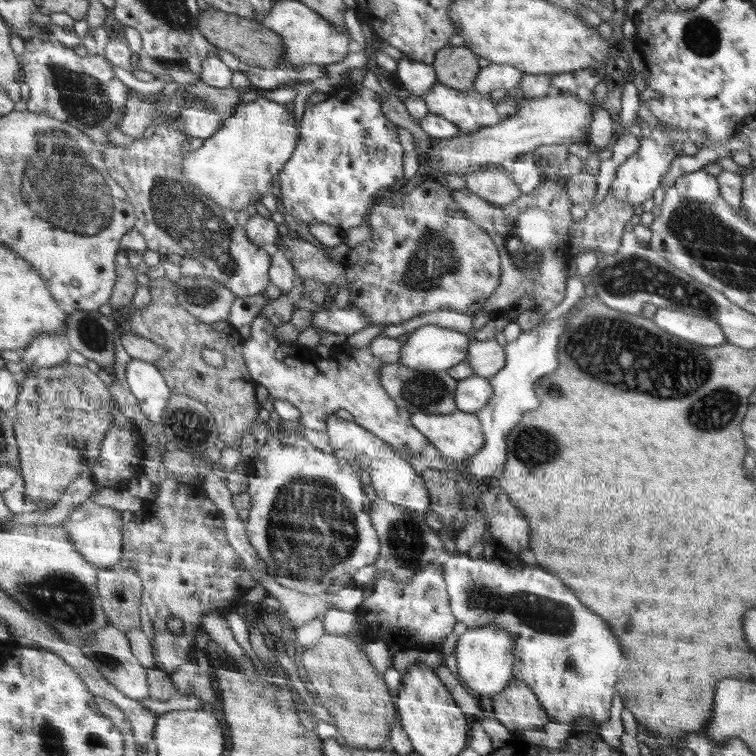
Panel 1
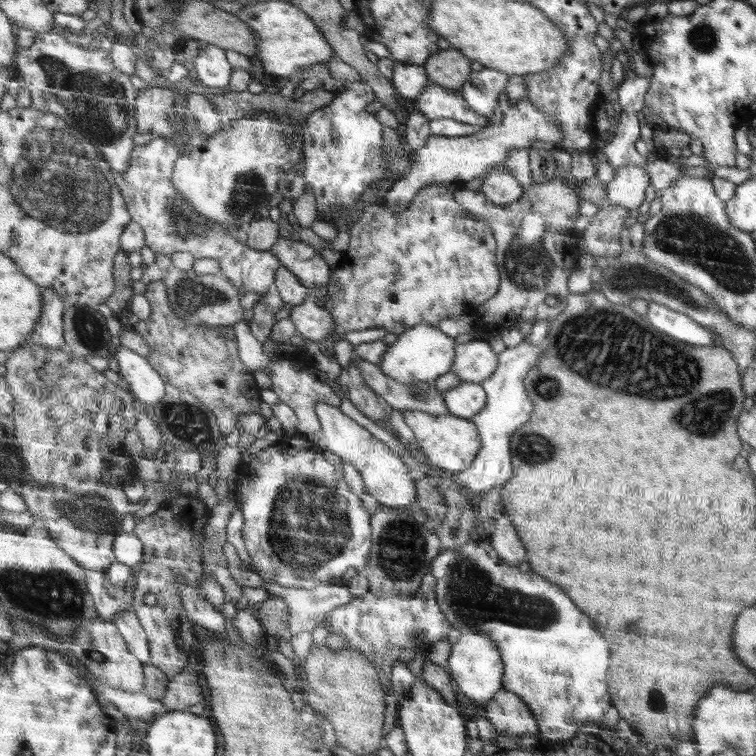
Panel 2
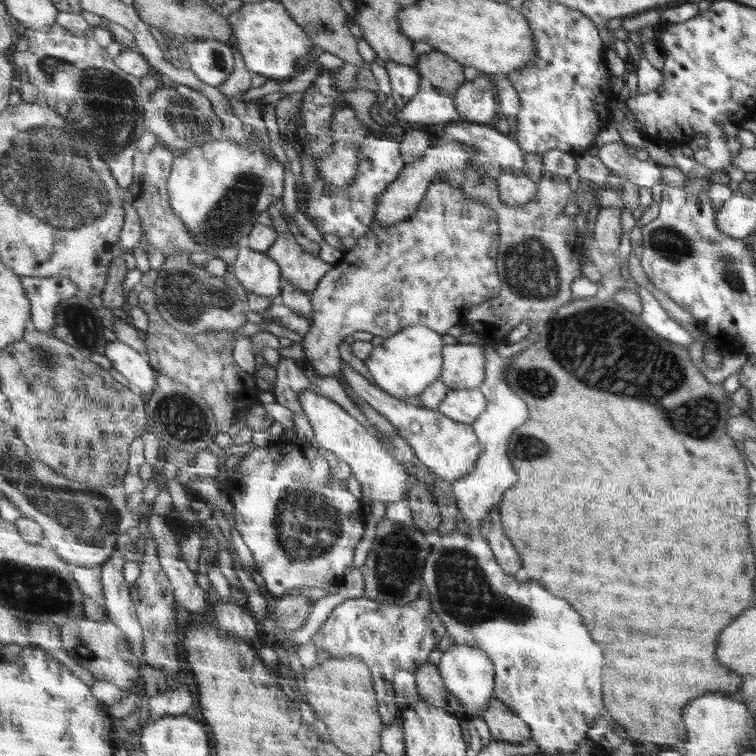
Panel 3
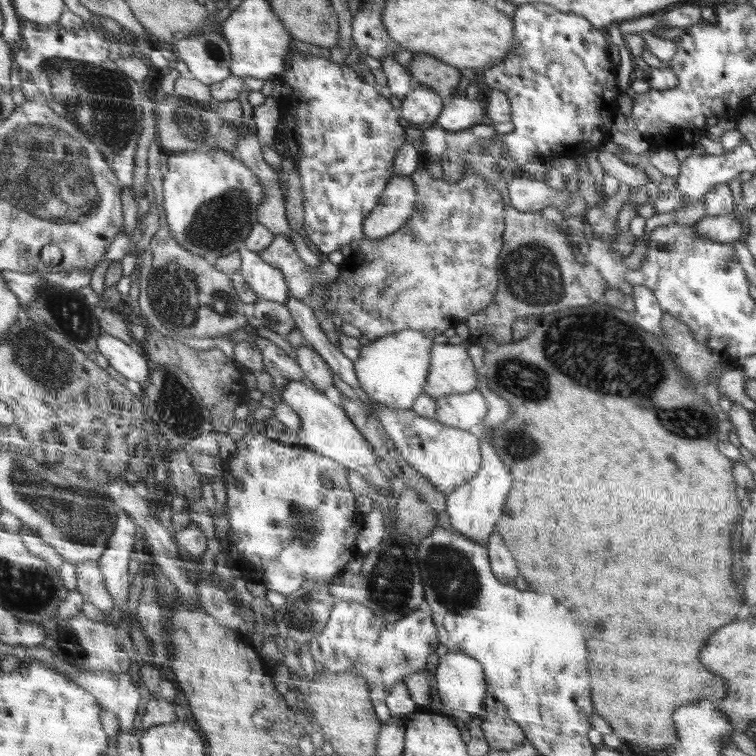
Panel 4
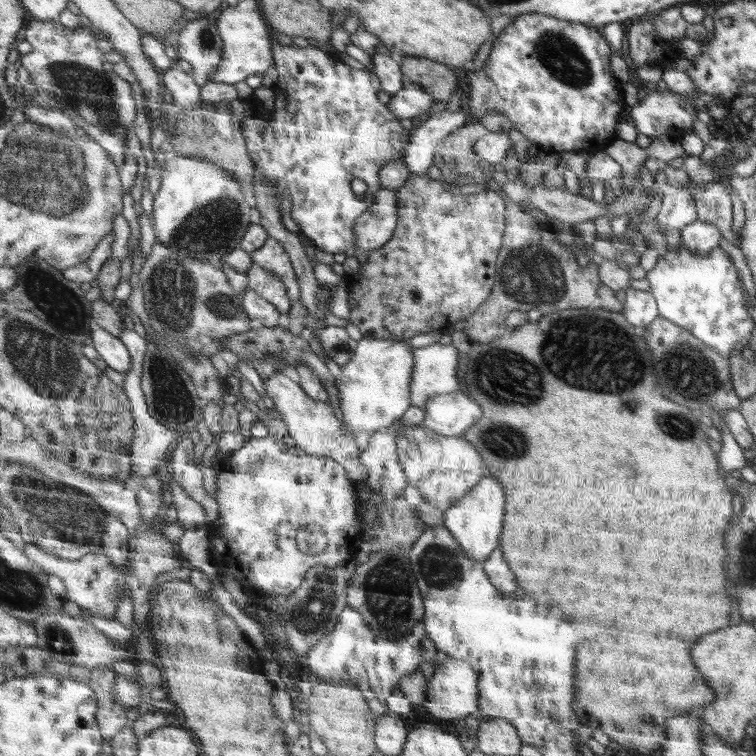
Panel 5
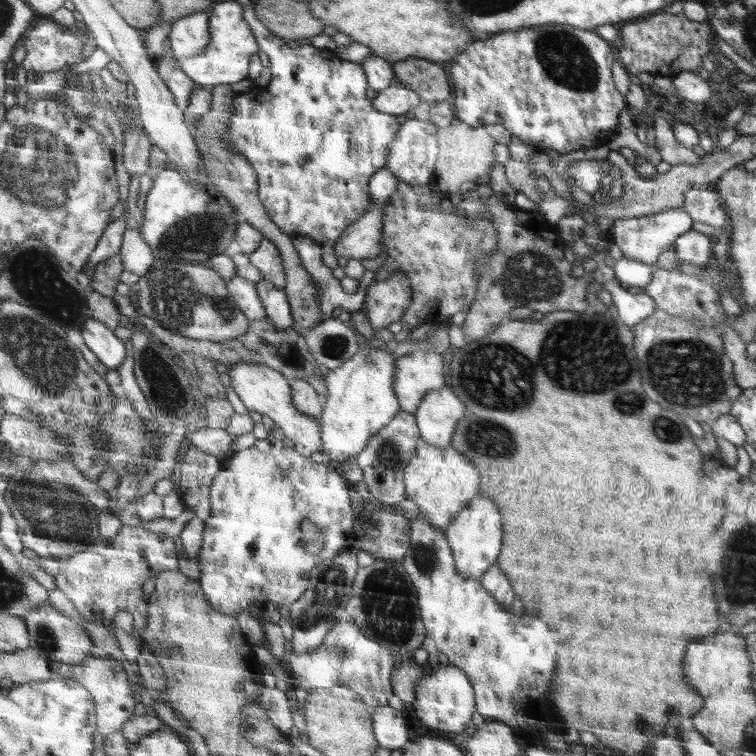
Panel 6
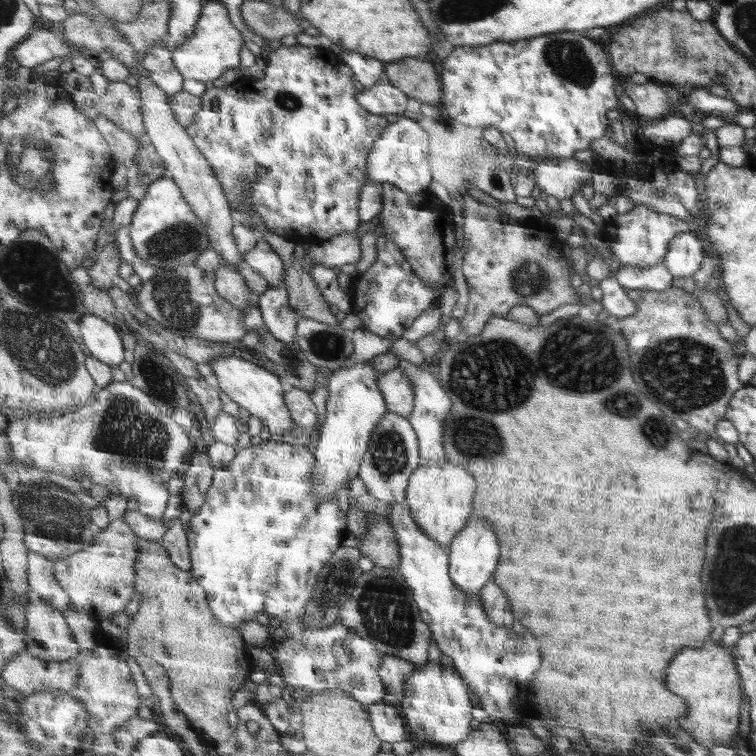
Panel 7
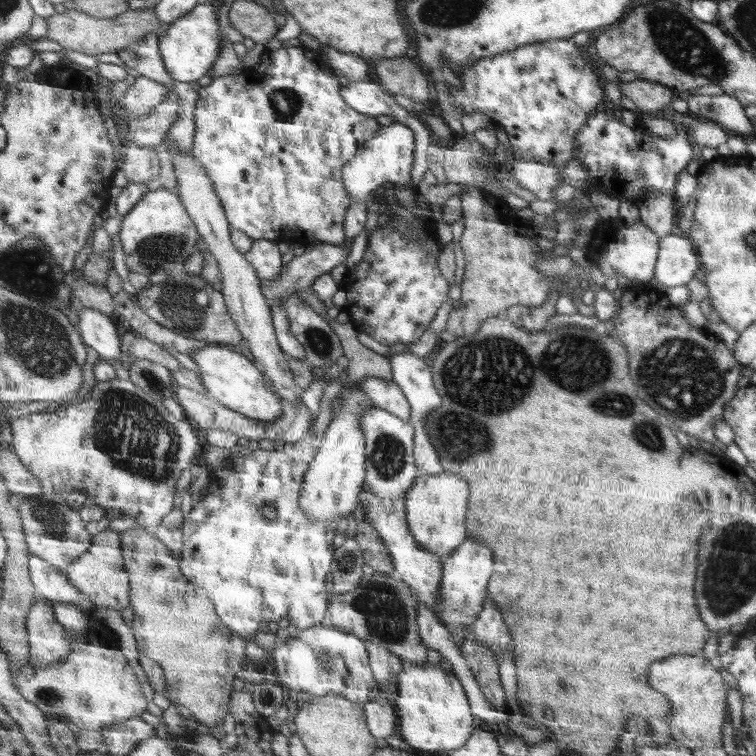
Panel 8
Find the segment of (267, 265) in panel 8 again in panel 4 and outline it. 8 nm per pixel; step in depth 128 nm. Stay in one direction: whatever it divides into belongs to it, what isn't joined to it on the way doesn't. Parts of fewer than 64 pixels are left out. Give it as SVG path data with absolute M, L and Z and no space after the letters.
M275 236L269 248L261 250L259 255L264 262L282 272L289 296L302 301L307 300L312 287L326 287L341 270L339 265L331 261L322 262L320 267L309 267L298 256L290 238L285 240L281 236Z

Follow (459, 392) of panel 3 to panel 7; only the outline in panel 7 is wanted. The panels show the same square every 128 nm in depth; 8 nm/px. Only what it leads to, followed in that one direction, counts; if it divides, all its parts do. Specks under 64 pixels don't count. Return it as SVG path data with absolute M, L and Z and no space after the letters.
M401 361L397 365L403 370L403 373L411 380L413 394L416 400L413 402L413 412L409 414L408 419L417 433L417 441L420 443L420 463L440 462L446 460L446 448L444 447L444 438L442 438L442 420L452 408L450 398L446 392L440 388L440 384L434 380L434 376L428 369L419 369L413 363Z

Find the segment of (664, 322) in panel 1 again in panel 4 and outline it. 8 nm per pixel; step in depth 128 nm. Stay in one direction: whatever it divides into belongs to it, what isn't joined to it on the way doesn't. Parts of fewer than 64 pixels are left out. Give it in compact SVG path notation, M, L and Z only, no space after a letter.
M644 285L634 286L631 297L635 306L632 317L637 321L637 325L660 336L661 322L666 312L657 301L653 290Z

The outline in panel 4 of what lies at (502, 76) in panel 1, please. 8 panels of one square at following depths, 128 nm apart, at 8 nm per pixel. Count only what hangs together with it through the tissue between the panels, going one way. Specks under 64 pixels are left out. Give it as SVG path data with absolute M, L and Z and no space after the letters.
M463 91L454 96L454 99L447 101L434 126L447 131L464 130L478 125L484 115L486 115L486 106L482 94L476 100L469 100Z

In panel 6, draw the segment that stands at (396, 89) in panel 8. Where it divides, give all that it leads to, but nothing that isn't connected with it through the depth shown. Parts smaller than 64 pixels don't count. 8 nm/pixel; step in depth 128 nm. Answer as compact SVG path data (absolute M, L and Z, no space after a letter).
M410 57L402 61L393 63L393 71L396 76L396 81L412 89L412 91L418 94L418 97L422 99L424 107L429 107L442 102L442 100L448 100L450 96L450 82L448 82L448 76L446 72L440 68L440 64L432 64L432 62L416 57Z

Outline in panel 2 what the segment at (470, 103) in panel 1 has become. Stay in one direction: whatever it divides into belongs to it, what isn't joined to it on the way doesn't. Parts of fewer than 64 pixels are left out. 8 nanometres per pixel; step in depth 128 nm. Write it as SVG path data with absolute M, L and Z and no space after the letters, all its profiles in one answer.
M428 80L428 86L415 99L412 109L421 111L428 121L452 118L457 122L478 127L479 130L490 124L486 117L474 113L459 90L440 87L432 80Z

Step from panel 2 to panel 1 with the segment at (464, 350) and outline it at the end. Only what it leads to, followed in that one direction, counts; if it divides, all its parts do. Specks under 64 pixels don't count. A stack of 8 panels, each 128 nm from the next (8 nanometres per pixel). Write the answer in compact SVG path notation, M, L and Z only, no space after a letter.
M496 339L472 340L468 348L468 362L473 374L482 378L492 378L508 362L508 352Z

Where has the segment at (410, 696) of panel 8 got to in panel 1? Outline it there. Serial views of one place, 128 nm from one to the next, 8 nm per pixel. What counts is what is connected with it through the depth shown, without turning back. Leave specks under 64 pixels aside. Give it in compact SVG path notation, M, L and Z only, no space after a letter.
M496 625L468 629L458 636L455 650L459 680L470 691L492 697L506 689L512 680L513 664L516 661L513 653L516 650L516 638L509 630Z

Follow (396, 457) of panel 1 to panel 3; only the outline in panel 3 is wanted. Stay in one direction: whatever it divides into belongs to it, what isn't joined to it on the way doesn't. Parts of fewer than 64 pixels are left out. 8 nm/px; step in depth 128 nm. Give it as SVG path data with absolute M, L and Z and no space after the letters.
M301 390L299 403L314 431L314 440L320 448L330 450L351 468L354 478L361 484L361 492L372 500L379 500L386 504L404 500L408 492L409 473L393 457L384 443L369 433L359 421L356 421L338 403L327 399L316 391Z

